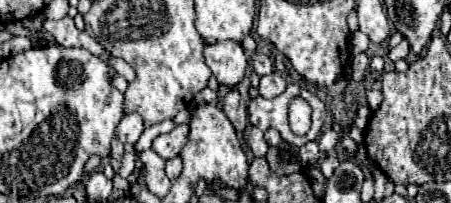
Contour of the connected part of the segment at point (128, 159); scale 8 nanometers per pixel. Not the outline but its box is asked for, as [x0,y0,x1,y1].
[118,150,137,179]

